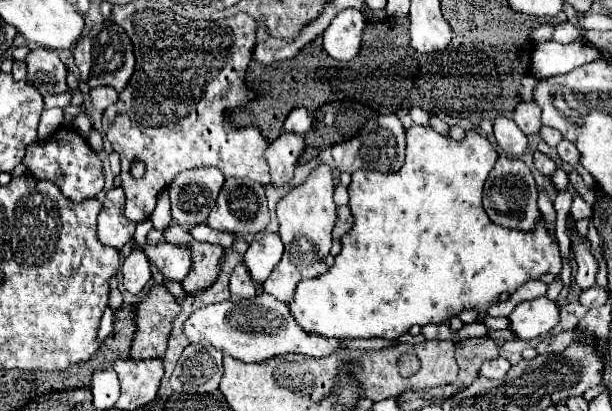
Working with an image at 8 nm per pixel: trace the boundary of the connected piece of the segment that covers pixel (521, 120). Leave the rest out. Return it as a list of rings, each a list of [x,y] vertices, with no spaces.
[[[520,103],[516,109],[514,109],[514,121],[516,125],[526,133],[526,135],[532,135],[536,131],[540,131],[542,127],[541,123],[541,109],[534,103]]]

